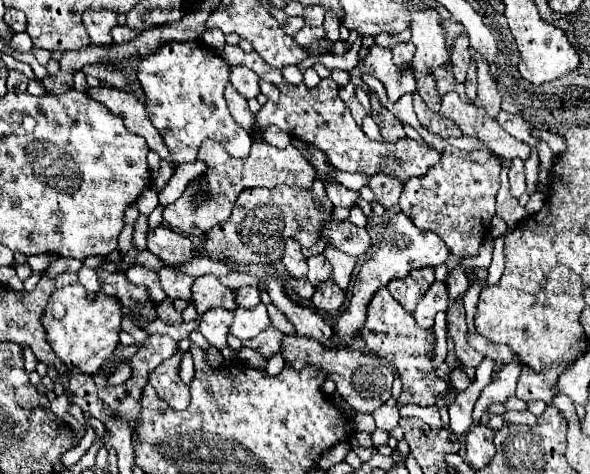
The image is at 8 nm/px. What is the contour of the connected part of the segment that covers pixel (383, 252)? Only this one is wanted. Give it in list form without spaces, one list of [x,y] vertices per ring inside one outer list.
[[[396,214],[390,218],[380,248],[368,258],[364,260],[358,278],[354,280],[354,288],[352,288],[352,298],[348,308],[336,318],[334,324],[334,338],[330,340],[334,348],[342,348],[348,346],[350,342],[354,342],[356,336],[360,336],[360,328],[362,322],[366,322],[366,308],[370,304],[370,298],[376,294],[378,288],[386,286],[390,280],[394,278],[406,278],[406,274],[414,268],[424,268],[424,266],[440,266],[448,260],[450,250],[446,250],[446,244],[442,242],[442,238],[438,238],[438,234],[430,232],[430,230],[420,230],[414,226],[414,222],[410,222],[410,218],[406,214]]]

